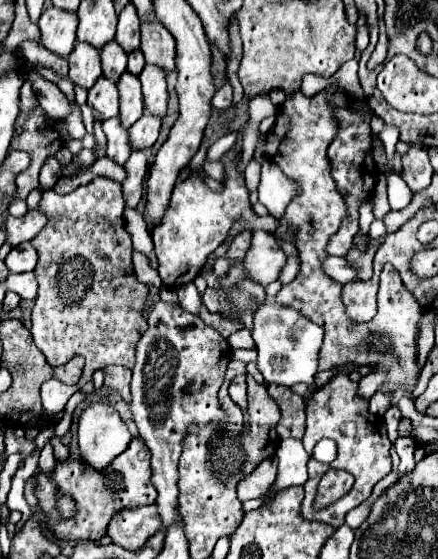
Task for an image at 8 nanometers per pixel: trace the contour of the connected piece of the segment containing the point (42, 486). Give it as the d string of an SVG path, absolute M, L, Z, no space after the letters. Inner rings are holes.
M133 439L131 445L127 447L127 451L123 455L119 455L119 459L115 459L115 463L111 463L111 467L107 467L107 471L91 471L91 467L87 467L83 461L73 461L67 459L65 463L57 463L55 471L51 477L47 477L45 473L37 475L37 497L39 497L39 505L41 511L47 513L51 517L49 527L53 529L53 533L59 539L101 539L107 533L107 523L111 521L111 517L121 511L121 509L131 509L131 507L141 507L141 505L153 505L157 491L151 485L151 467L149 467L149 459L151 453L147 451L145 443L141 439ZM55 491L63 491L69 493L75 503L77 503L77 517L73 519L61 519L61 515L57 513L57 499L55 499Z

